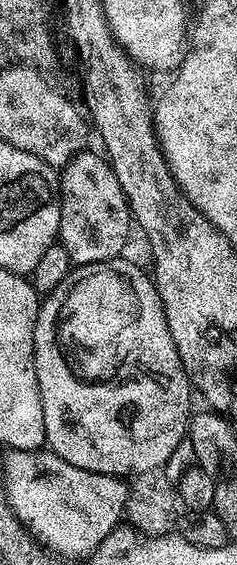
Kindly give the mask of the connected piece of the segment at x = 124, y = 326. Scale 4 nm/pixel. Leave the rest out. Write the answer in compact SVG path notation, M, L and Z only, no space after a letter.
M125 260L100 261L70 268L67 279L63 279L63 283L59 283L59 287L52 289L40 302L35 323L35 375L39 379L39 395L43 403L45 445L55 455L67 459L67 463L75 467L83 467L83 471L106 473L120 478L143 475L139 473L149 473L152 469L167 464L172 459L173 452L186 440L191 416L191 408L189 409L191 382L179 359L175 339L171 339L171 331L167 327L167 315L157 294L157 286L153 284L152 276L146 270L144 273L139 266Z

